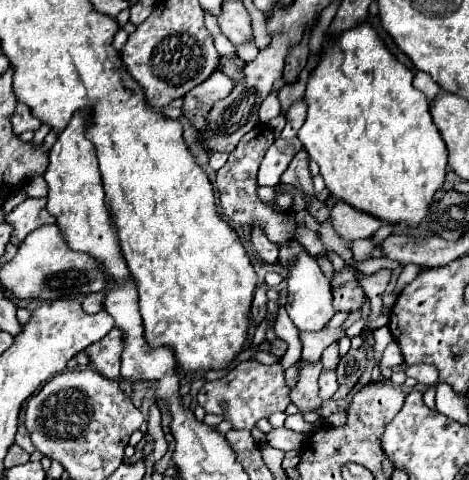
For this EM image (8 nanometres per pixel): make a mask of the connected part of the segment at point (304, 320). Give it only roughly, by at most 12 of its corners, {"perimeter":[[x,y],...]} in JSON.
{"perimeter":[[301,252],[289,270],[285,310],[299,330],[331,320],[331,284]]}

